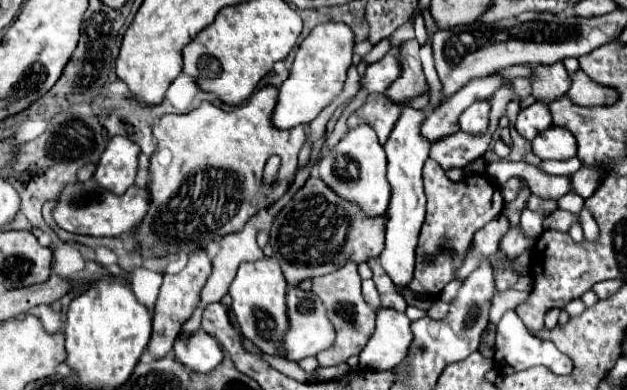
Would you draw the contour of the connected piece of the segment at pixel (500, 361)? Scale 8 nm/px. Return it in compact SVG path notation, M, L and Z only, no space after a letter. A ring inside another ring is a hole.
M507 310L501 322L497 324L497 342L495 342L495 368L499 374L513 374L515 370L525 370L531 366L547 366L555 374L569 374L573 370L571 360L557 350L551 340L537 338L527 332L525 324L517 316L515 310Z

